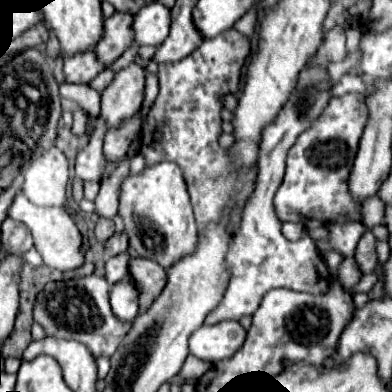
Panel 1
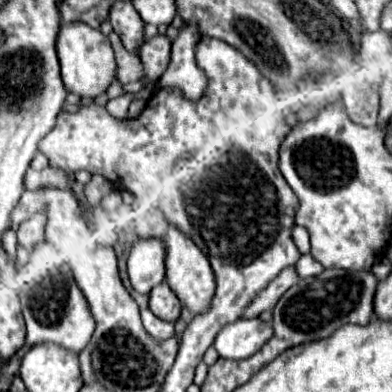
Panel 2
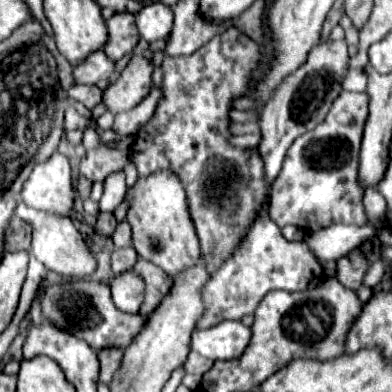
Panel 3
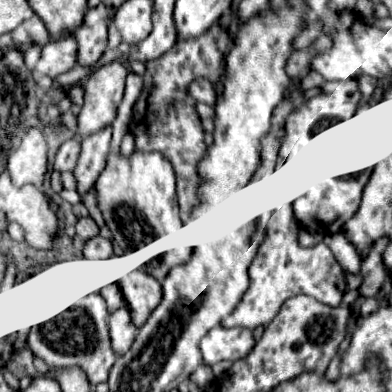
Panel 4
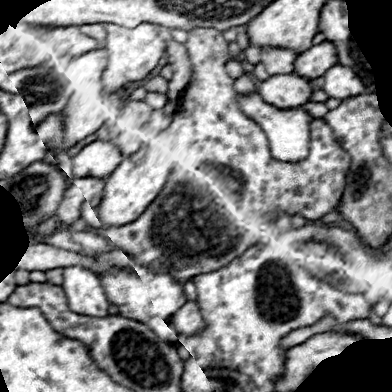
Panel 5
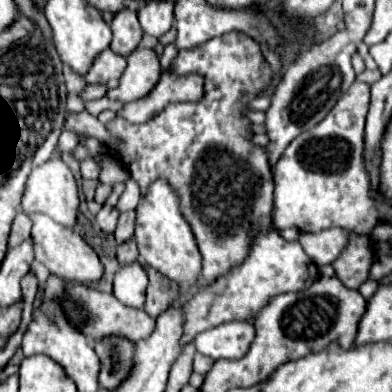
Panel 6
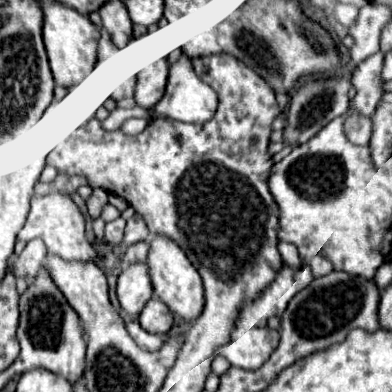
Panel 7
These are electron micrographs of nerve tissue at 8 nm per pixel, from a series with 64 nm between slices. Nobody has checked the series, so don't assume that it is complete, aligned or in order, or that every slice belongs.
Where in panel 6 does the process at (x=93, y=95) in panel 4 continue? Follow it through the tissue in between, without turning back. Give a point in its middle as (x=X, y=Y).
(x=143, y=71)

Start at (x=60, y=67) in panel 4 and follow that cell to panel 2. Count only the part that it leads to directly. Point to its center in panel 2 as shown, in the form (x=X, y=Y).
(x=129, y=70)

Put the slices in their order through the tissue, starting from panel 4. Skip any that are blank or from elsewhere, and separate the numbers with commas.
4, 1, 3, 6, 5, 7, 2

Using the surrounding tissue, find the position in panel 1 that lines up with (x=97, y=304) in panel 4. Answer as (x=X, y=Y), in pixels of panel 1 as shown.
(x=97, y=283)

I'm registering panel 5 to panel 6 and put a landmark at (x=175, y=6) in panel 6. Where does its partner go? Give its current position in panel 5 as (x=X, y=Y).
(x=354, y=96)

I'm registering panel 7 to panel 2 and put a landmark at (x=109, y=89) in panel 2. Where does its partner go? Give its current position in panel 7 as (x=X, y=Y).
(x=113, y=104)

